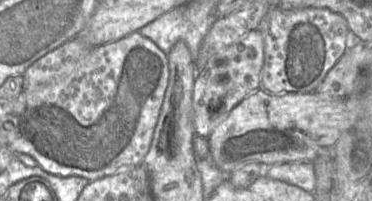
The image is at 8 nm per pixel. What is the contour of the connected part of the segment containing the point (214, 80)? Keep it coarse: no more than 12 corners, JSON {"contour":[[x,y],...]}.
{"contour":[[255,29],[197,70],[197,136],[208,137],[261,88],[264,40]]}

